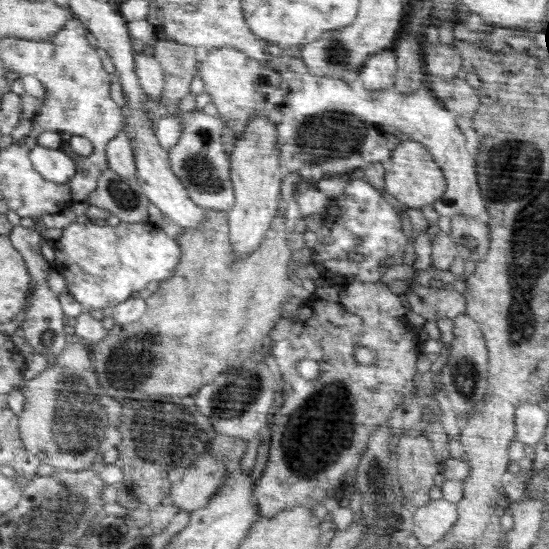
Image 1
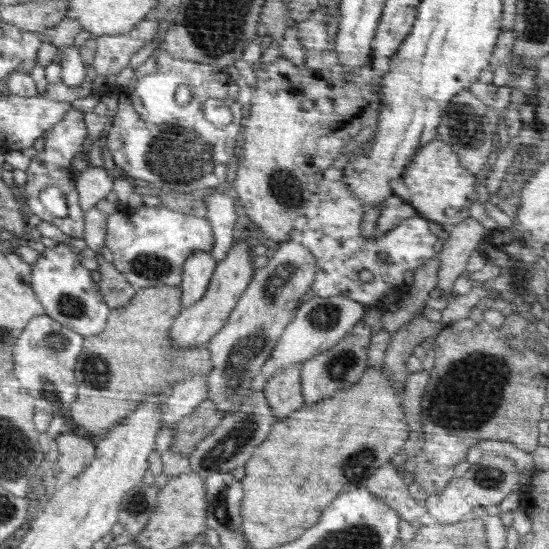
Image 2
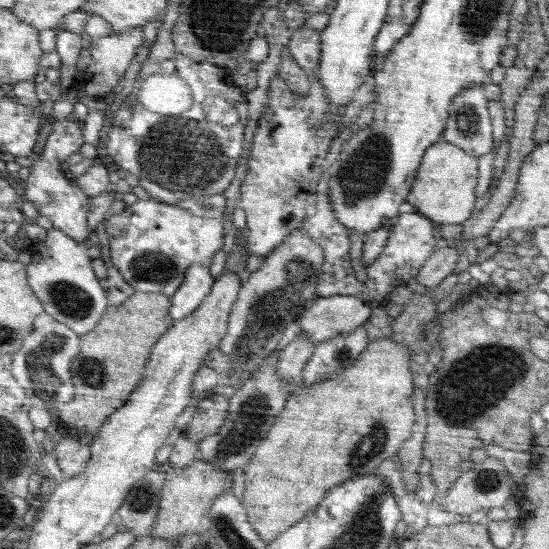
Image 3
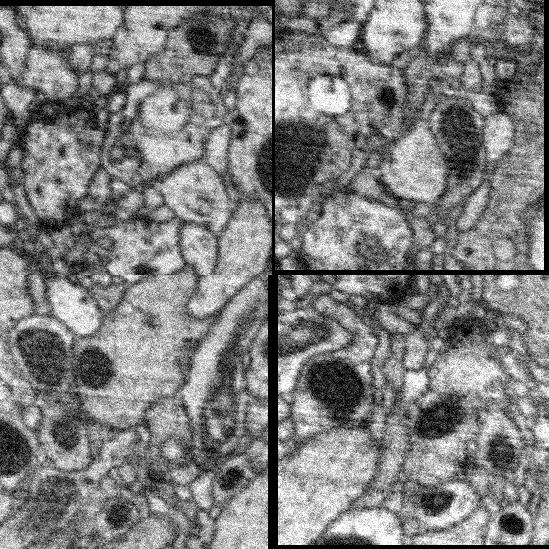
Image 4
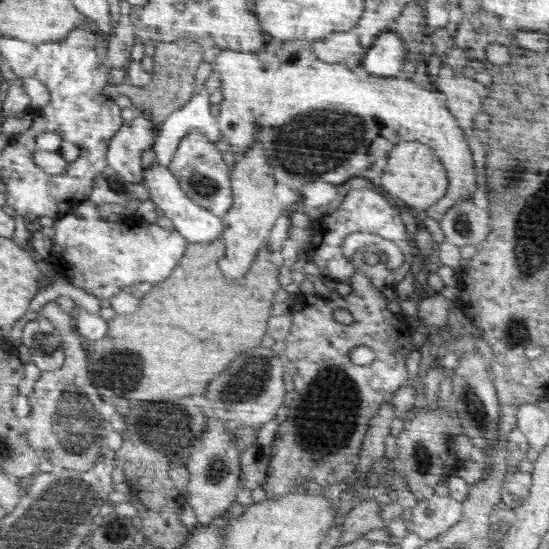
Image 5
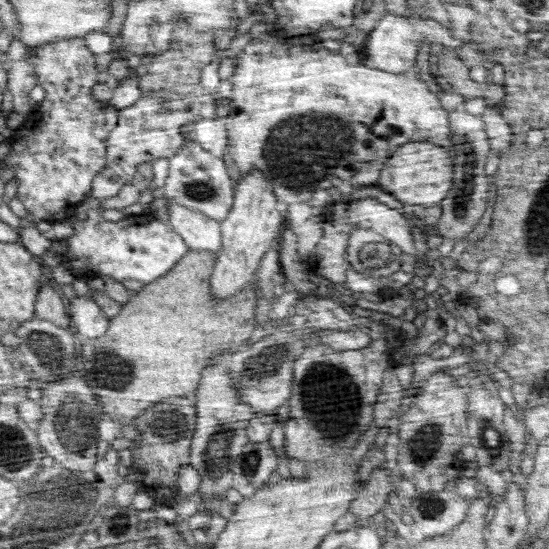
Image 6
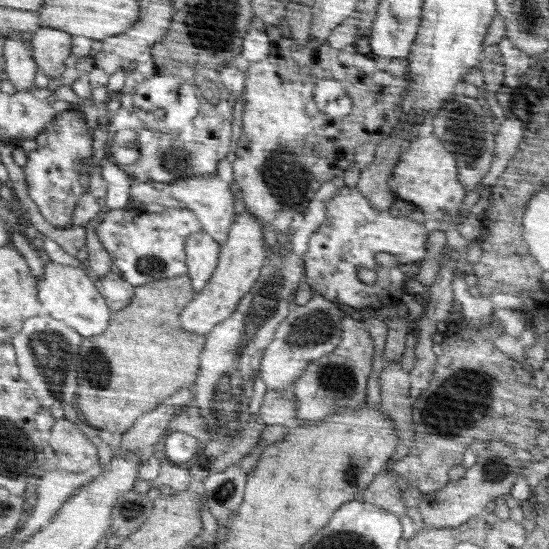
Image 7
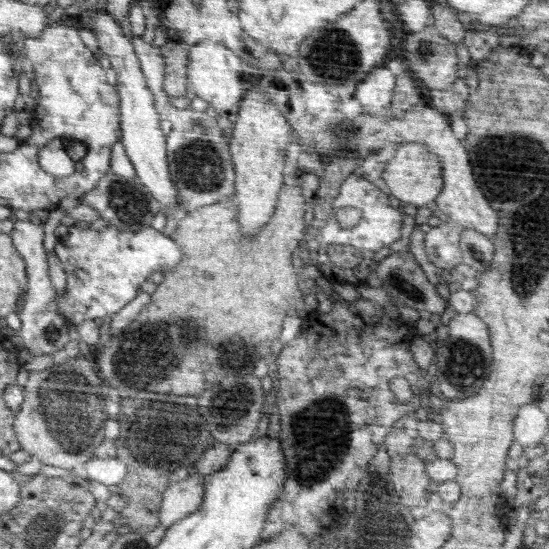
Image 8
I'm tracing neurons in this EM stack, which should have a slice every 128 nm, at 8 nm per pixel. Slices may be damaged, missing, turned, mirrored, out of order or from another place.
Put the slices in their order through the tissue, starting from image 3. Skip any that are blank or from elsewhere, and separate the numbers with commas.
3, 2, 7, 4, 6, 5, 1, 8

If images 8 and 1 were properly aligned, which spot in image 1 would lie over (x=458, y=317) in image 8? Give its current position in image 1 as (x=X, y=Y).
(x=458, y=317)

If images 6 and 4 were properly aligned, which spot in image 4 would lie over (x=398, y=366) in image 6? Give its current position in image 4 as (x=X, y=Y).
(x=401, y=362)

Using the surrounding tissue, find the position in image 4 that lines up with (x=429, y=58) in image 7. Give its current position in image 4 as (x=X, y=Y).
(x=423, y=53)

